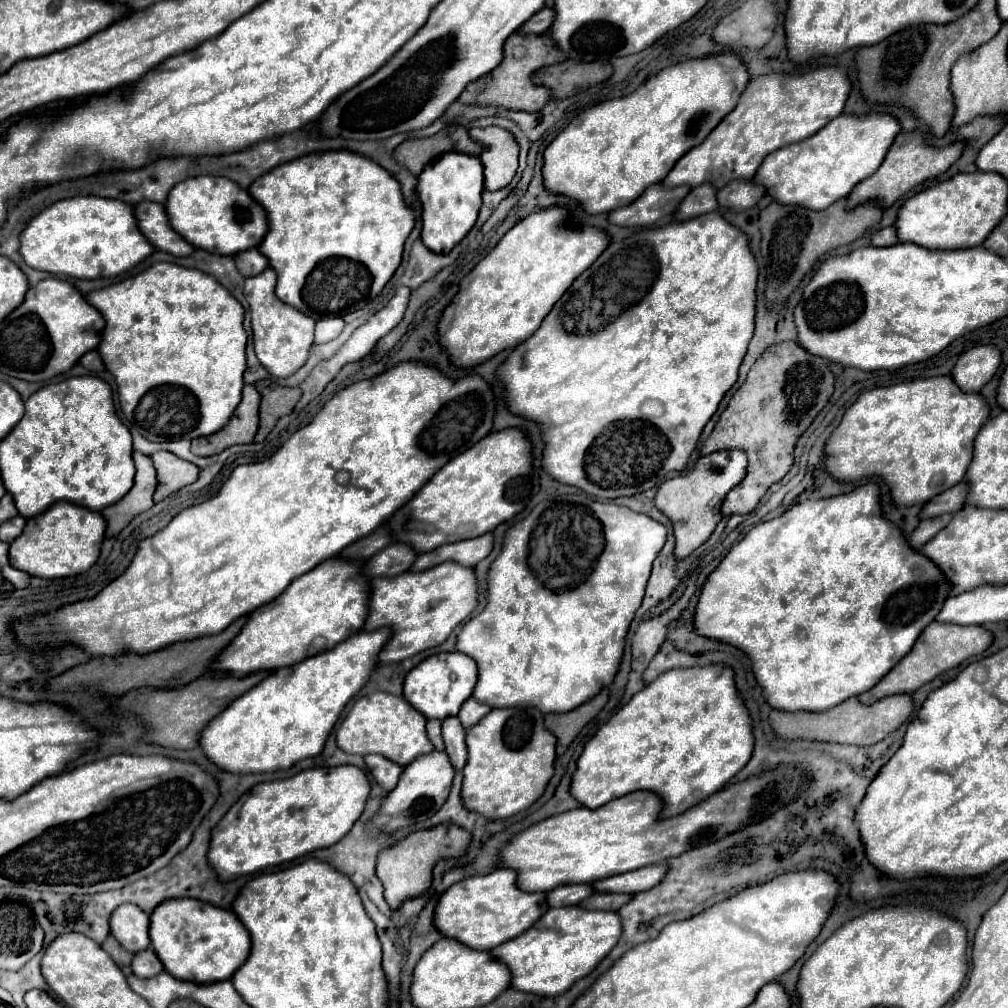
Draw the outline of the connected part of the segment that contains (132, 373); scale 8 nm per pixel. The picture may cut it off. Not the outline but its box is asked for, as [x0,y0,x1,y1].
[86,262,246,440]

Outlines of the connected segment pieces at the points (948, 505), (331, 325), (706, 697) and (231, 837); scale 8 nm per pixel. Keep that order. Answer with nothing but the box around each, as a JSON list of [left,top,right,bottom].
[[920,480,970,518],[314,318,344,344],[572,664,754,816],[208,764,370,882]]

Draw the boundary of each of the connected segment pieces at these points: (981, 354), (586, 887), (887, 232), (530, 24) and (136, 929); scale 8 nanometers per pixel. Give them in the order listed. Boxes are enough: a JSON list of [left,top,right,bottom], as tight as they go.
[[952,344,1000,392],[548,884,596,908],[870,226,898,246],[518,8,554,34],[110,904,150,954]]

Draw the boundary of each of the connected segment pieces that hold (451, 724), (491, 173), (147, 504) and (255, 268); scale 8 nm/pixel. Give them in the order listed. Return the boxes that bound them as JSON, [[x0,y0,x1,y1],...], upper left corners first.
[[442,718,466,770],[470,126,518,192],[102,452,158,538],[234,250,268,278]]

